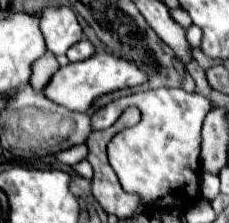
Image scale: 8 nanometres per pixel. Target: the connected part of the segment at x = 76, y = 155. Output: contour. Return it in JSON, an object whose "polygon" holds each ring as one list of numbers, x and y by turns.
{"polygon":[[77,145,77,147,71,147,71,149,65,149,61,153,55,155,55,159,63,165,75,165,79,161,83,161,87,157,87,147,85,145]]}

